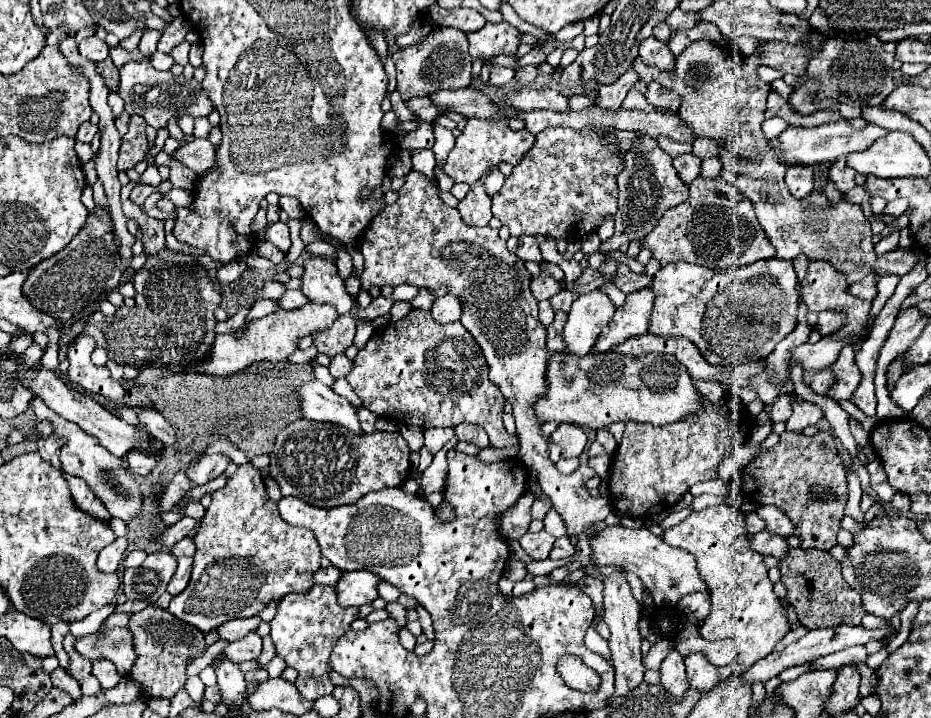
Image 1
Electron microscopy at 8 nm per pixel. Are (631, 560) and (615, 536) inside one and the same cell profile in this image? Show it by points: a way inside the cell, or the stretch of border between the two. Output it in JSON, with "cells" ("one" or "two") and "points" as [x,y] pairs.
{"cells":"one","points":[[625,547]]}

